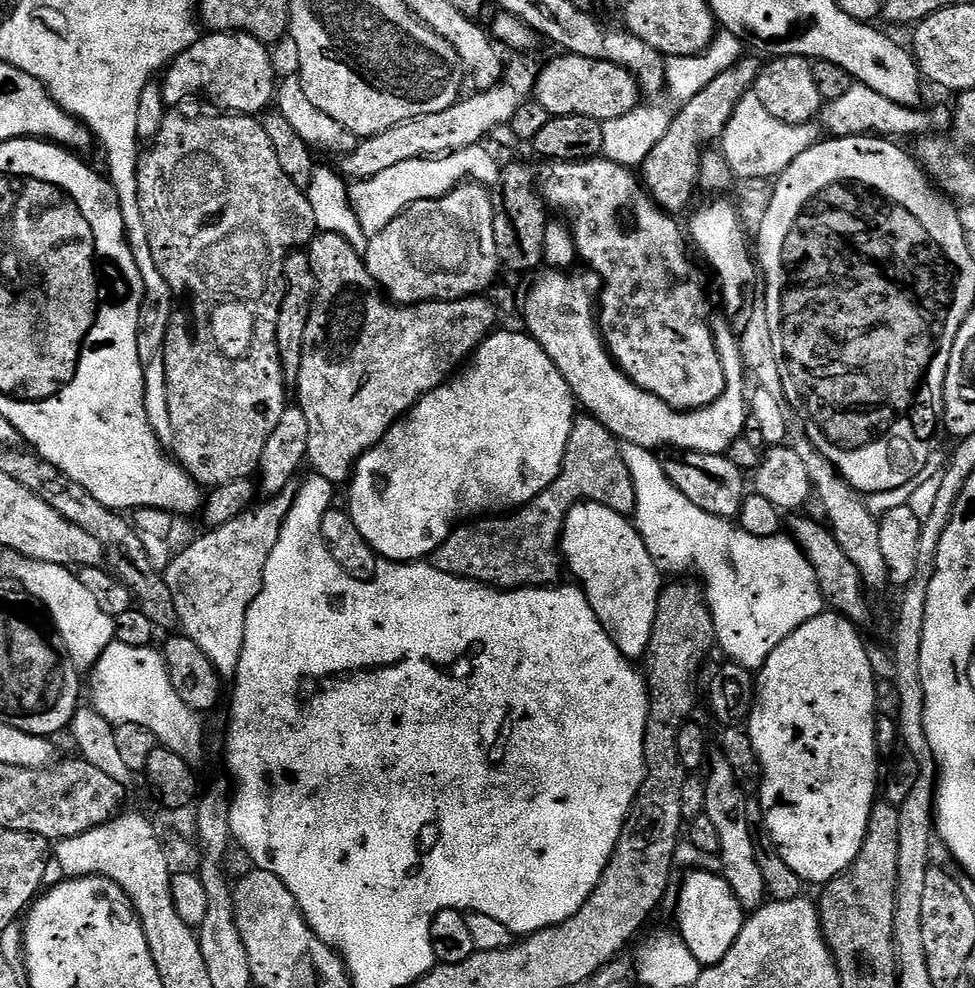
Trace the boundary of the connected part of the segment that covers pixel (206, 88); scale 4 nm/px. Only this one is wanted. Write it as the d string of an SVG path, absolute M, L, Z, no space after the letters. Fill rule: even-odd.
M209 31L201 35L163 73L165 105L180 104L191 96L205 96L228 114L263 113L273 103L278 87L278 75L272 69L272 56L268 52L271 52L269 45L245 32Z

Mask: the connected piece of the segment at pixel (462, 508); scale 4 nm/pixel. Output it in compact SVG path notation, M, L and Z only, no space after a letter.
M520 330L520 332L500 331L493 331L492 335L486 337L479 348L472 353L463 371L453 375L447 382L420 399L408 415L402 416L396 421L392 431L387 432L365 456L361 456L356 461L350 481L352 497L349 498L348 504L346 503L346 508L352 513L354 526L358 526L362 538L366 538L366 542L370 542L377 557L388 562L423 561L430 552L428 544L436 546L440 541L445 540L453 532L454 525L460 522L455 522L455 520L460 520L463 516L484 518L489 514L504 514L509 510L521 508L523 504L529 504L535 496L542 494L542 490L546 490L546 486L550 486L550 482L554 482L554 478L558 478L566 454L566 442L570 438L572 424L578 415L578 401L572 395L566 378L562 378L558 366L554 366L550 354L546 354L546 350L542 350L542 346L536 339L524 330Z

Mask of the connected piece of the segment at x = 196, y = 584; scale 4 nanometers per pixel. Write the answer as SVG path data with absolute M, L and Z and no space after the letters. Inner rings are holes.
M286 487L277 496L265 499L265 504L257 503L238 518L213 527L205 536L186 545L176 557L171 557L168 568L163 571L165 582L174 598L183 635L197 644L224 682L235 681L238 662L242 658L242 646L246 642L246 614L262 590L266 562L278 542L278 534L286 522L286 514L290 514L296 494L295 487Z

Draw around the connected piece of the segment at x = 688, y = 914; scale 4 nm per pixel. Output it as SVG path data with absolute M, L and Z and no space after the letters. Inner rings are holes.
M702 869L687 874L678 898L678 932L686 942L687 949L694 954L695 960L705 968L716 965L726 956L727 950L730 950L741 933L746 912L723 875Z

